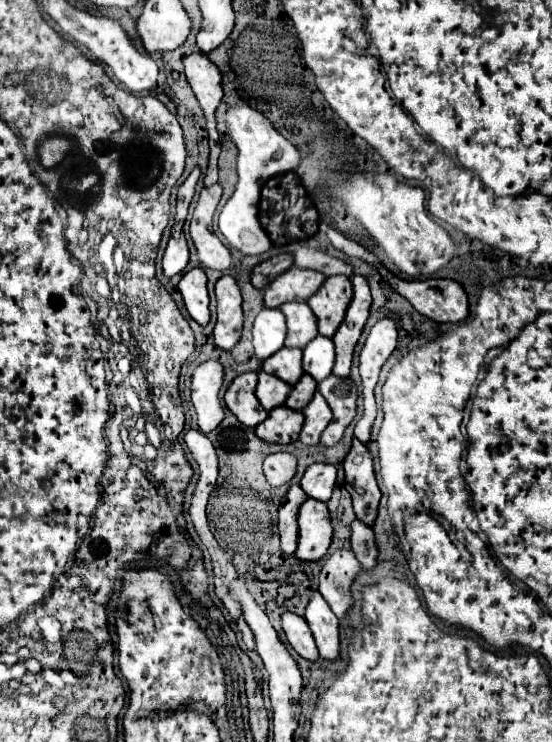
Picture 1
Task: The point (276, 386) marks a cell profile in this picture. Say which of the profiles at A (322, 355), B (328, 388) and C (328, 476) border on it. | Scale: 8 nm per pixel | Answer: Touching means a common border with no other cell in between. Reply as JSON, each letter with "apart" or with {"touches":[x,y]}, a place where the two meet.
{"A":"apart","B":"apart","C":"apart"}

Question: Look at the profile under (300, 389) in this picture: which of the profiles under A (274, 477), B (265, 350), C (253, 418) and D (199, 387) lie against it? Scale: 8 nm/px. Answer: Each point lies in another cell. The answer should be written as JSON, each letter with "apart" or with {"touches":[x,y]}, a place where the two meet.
{"A":"apart","B":"apart","C":"apart","D":"apart"}

